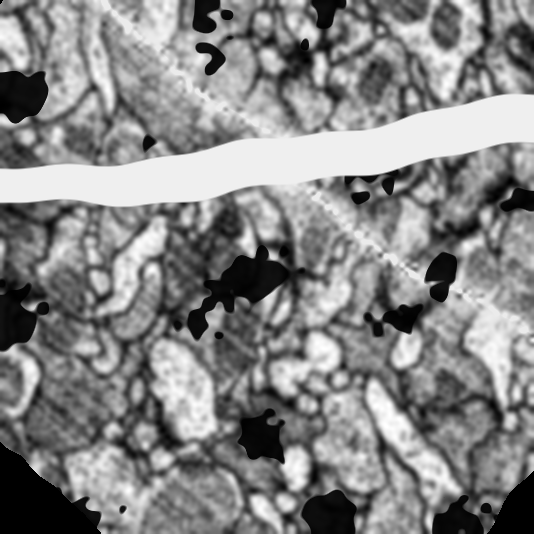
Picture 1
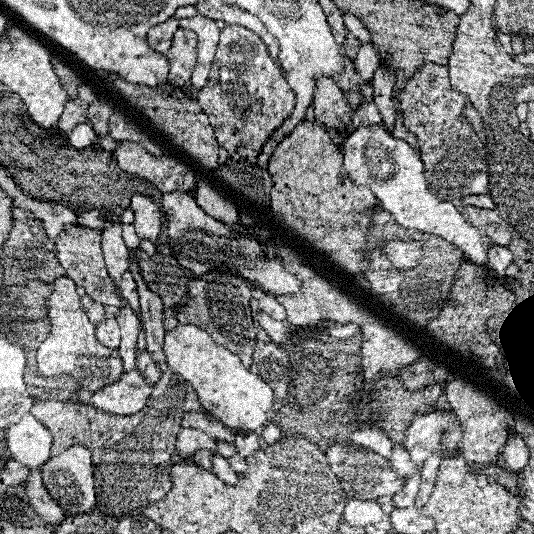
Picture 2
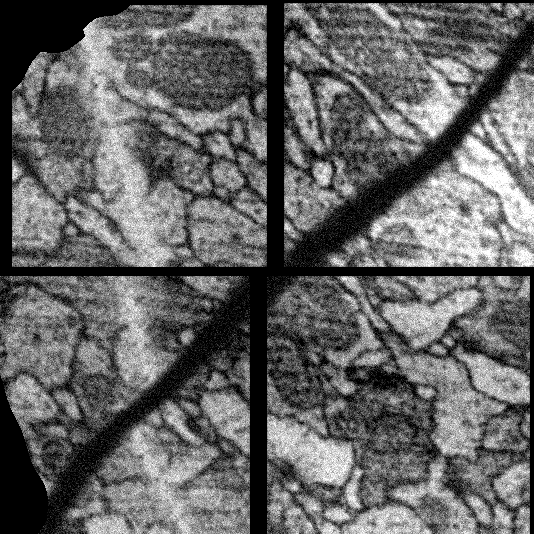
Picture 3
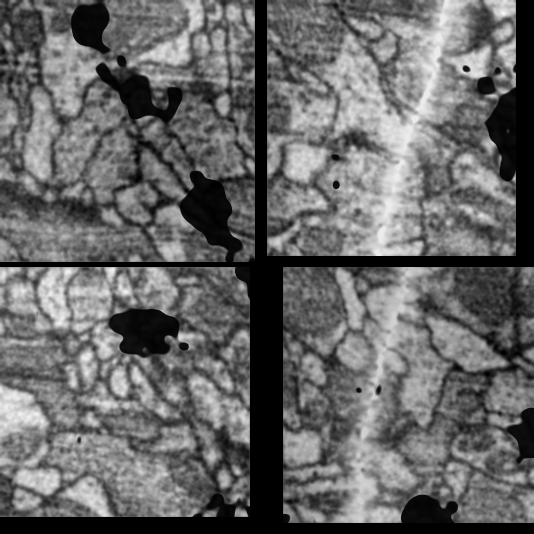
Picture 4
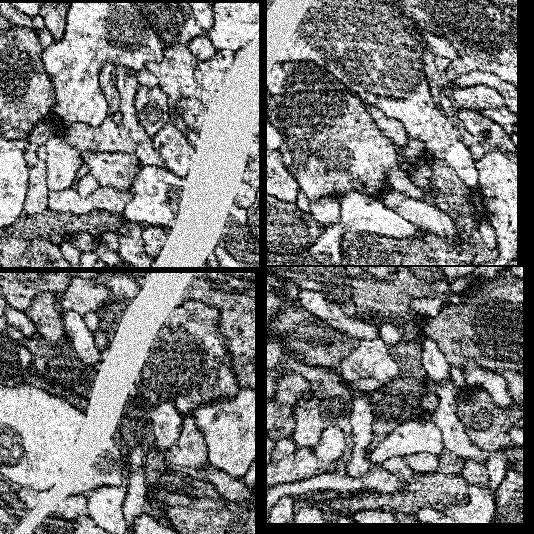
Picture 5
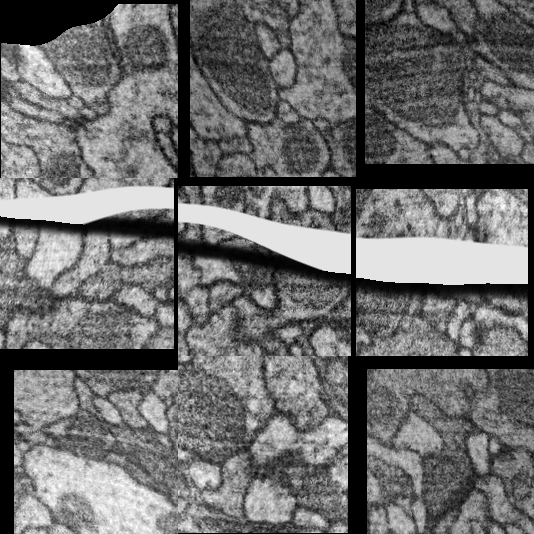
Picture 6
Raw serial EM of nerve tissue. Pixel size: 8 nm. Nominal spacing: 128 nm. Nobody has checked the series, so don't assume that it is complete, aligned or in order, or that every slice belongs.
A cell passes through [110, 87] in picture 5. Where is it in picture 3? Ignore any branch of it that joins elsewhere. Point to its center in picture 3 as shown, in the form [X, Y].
[164, 227]

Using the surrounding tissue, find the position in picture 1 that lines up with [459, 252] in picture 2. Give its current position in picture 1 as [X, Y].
[494, 386]

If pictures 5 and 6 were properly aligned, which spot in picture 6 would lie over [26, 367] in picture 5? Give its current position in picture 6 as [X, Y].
[98, 442]

